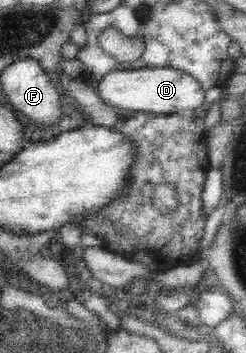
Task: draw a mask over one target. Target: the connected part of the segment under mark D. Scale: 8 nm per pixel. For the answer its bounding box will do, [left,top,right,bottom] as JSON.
[94,67,205,114]

